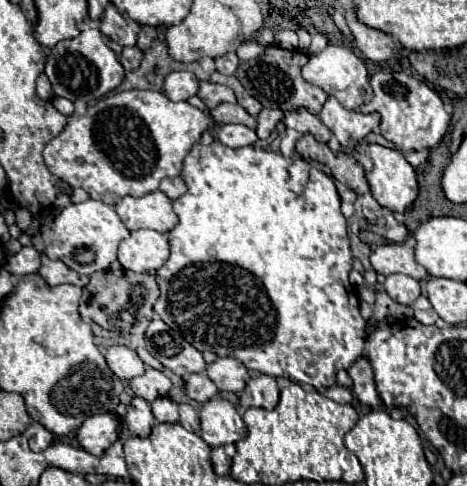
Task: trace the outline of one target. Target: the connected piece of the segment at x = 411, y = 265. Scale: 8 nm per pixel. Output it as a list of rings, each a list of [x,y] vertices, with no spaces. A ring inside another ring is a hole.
[[[409,243],[379,245],[371,251],[369,261],[371,261],[373,269],[385,277],[393,275],[393,273],[403,273],[403,275],[409,275],[417,281],[427,277],[427,271],[415,261],[413,247]]]

